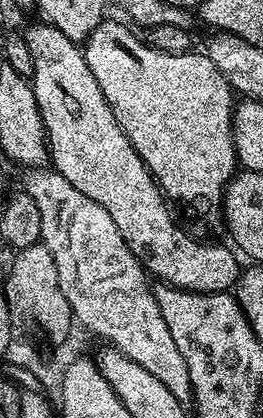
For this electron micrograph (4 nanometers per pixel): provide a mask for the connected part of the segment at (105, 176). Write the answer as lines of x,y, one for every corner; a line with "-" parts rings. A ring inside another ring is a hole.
37,22
30,28
25,28
24,34
28,53
32,53
34,58
32,86
36,93
36,105
40,109
40,117
44,121
46,145
50,148
50,163
53,170
59,171
64,181
76,185
76,189
80,189
84,197
92,197
92,201
108,209
112,221
116,221
116,229
120,229
120,237
124,237
128,249
132,249
139,263
143,268
148,269
151,276
158,275
154,277
161,282
179,287
182,291
204,293
230,291
238,282
239,256
229,246
226,248
218,243
197,243
192,236
185,235
174,224
174,219
170,216
171,204
159,189
158,182
154,180
144,161
136,153
132,141
128,141
124,129
120,129
106,95
100,89
100,85
96,85
96,77
92,77
92,69
88,69
83,48
68,37
64,37
64,33
60,33
60,29
56,29
50,23

